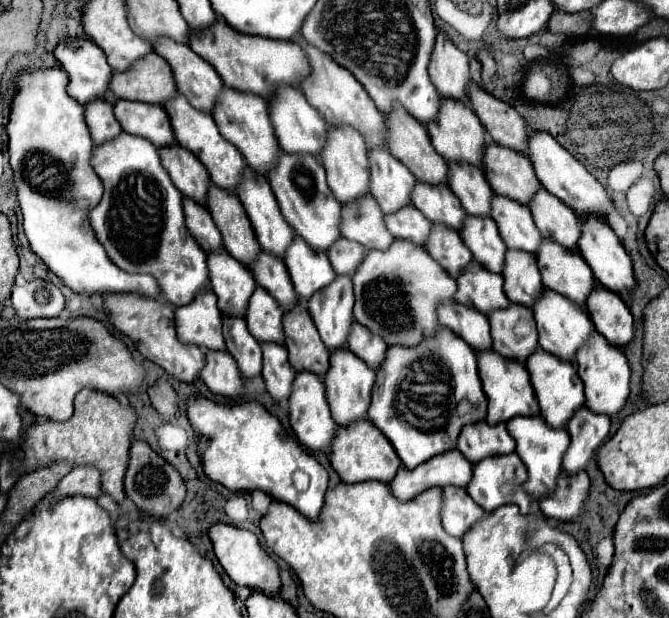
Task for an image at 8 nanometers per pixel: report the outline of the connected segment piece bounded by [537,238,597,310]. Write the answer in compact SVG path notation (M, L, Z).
M543 238L543 244L537 252L537 266L547 290L569 298L583 310L587 308L587 298L595 290L597 282L581 256L569 254L569 250L563 246Z

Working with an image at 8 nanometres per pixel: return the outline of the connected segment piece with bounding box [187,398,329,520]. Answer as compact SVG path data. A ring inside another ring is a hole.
M197 398L187 404L187 414L189 414L189 422L197 430L199 438L205 440L205 444L207 444L207 450L203 452L203 470L211 480L223 484L225 488L229 488L233 492L261 490L261 492L269 494L273 500L293 506L305 518L319 520L319 514L325 504L325 492L329 488L329 474L301 444L297 444L293 438L287 436L281 422L275 416L271 416L261 404L239 402L239 404L223 406L223 404L205 400L205 398Z

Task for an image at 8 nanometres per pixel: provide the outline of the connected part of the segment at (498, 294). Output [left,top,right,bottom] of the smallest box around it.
[455,262,511,316]

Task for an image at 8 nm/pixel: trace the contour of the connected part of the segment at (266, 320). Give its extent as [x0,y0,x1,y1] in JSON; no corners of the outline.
[245,286,285,344]

